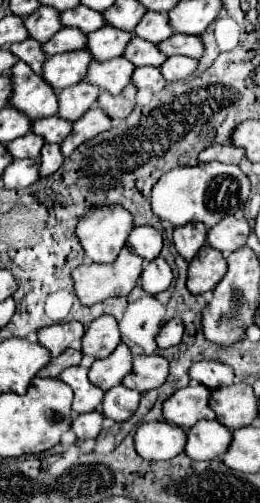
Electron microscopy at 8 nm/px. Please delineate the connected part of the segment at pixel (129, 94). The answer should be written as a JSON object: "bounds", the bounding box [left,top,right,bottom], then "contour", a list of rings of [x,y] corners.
{"bounds":[97,83,137,119],"contour":[[[129,83],[119,95],[111,95],[103,91],[97,103],[111,119],[125,119],[135,109],[135,95],[137,95],[137,87]]]}

